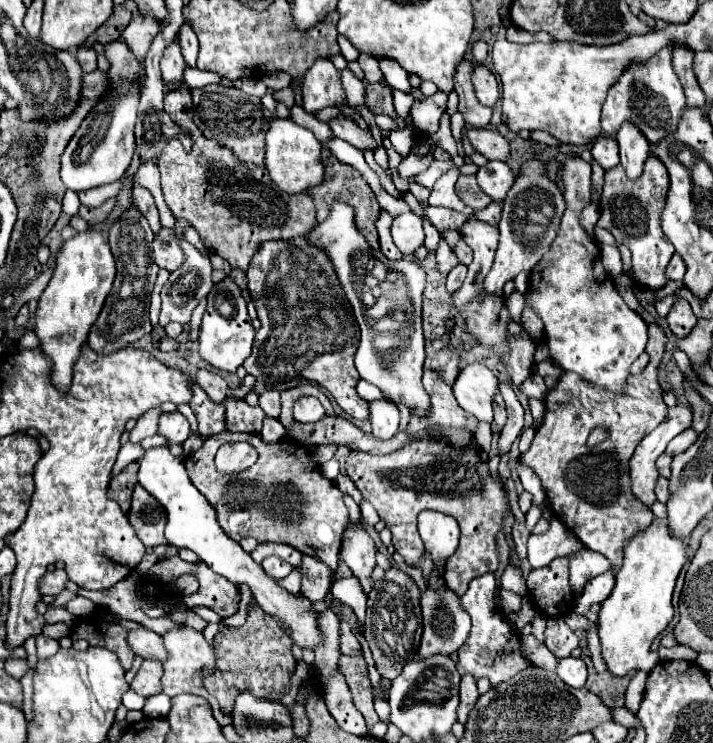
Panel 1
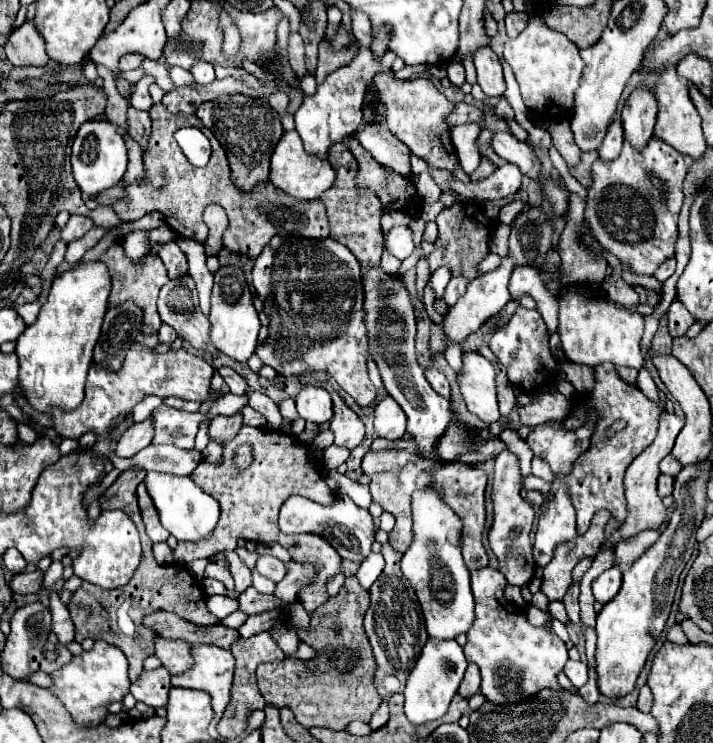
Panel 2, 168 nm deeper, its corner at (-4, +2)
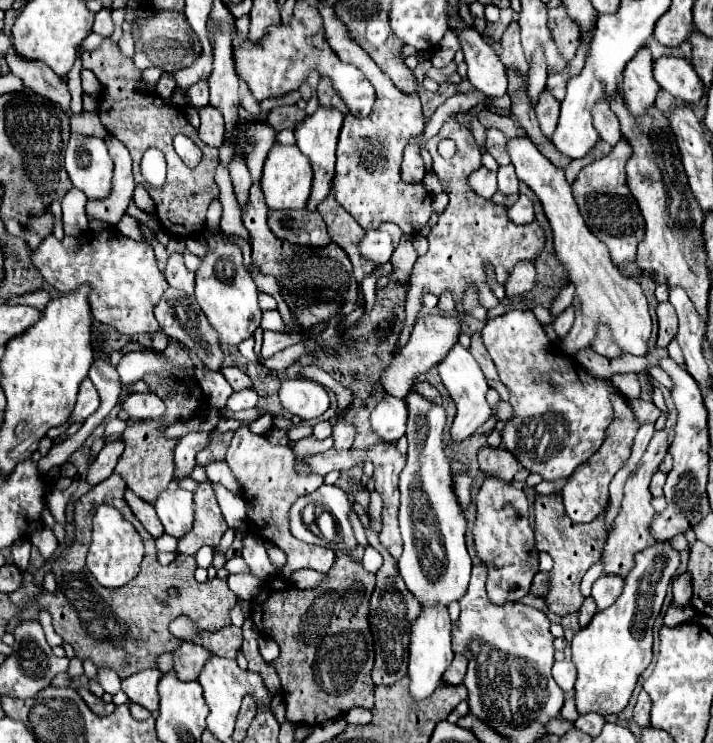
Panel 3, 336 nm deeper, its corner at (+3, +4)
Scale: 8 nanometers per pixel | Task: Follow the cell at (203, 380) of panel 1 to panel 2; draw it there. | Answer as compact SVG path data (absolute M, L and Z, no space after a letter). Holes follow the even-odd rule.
M220 367L218 373L220 373L222 379L226 381L230 393L234 393L234 395L242 395L242 393L246 393L246 387L248 387L248 385L246 385L246 381L244 381L234 369L230 369L230 367Z

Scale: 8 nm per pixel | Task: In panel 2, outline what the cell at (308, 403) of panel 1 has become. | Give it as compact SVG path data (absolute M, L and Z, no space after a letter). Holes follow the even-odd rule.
M314 385L304 387L296 395L296 409L302 419L318 425L332 419L332 401L328 391L324 391L322 387L314 387Z

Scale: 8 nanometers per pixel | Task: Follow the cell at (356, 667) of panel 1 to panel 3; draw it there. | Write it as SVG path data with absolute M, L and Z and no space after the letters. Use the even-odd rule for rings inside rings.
M339 555L325 579L313 589L297 589L281 575L271 575L261 583L261 591L251 599L251 619L255 627L281 647L281 657L271 665L277 669L283 685L287 719L293 723L317 723L343 717L351 707L373 707L373 635L369 627L369 599L375 589L375 575L365 571L359 559Z

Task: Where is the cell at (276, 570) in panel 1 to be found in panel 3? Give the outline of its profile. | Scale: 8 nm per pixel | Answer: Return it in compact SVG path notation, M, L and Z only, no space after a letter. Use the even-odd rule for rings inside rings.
M247 533L243 539L243 559L249 565L251 573L257 579L267 579L271 575L275 575L275 569L267 557L267 551L263 547L263 539L259 539L255 533Z

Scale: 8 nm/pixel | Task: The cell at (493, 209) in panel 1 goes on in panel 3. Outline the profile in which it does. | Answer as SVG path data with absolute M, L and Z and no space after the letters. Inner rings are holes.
M519 195L519 201L509 209L509 219L517 225L527 225L535 219L535 213L533 213L533 203L527 195Z

